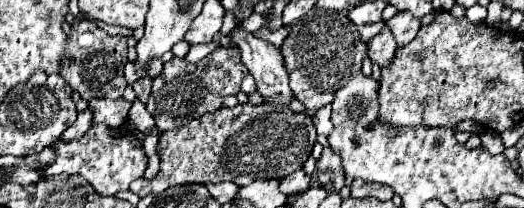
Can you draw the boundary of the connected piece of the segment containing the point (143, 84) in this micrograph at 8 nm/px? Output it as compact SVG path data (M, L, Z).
M143 76L143 78L139 78L135 84L133 84L133 90L135 90L135 94L137 94L137 98L141 100L141 102L147 102L147 98L149 98L149 92L151 92L151 76Z

